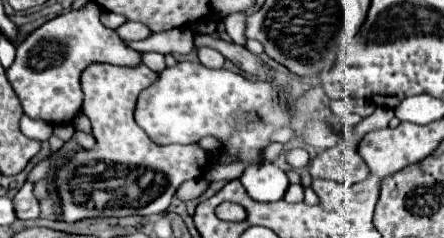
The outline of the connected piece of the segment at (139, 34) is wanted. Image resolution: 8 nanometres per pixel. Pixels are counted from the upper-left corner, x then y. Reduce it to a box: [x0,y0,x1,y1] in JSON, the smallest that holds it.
[117,22,153,40]

